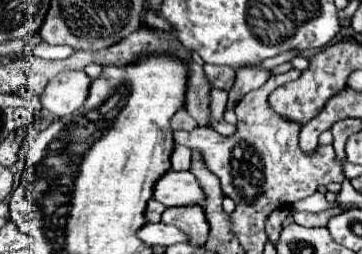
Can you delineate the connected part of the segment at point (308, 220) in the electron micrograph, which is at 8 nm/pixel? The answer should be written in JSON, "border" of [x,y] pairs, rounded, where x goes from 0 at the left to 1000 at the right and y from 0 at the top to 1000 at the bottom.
{"border":[[[901,823],[884,839],[818,839],[812,870],[834,894],[901,894],[906,870],[934,839],[945,839],[945,823]]]}

